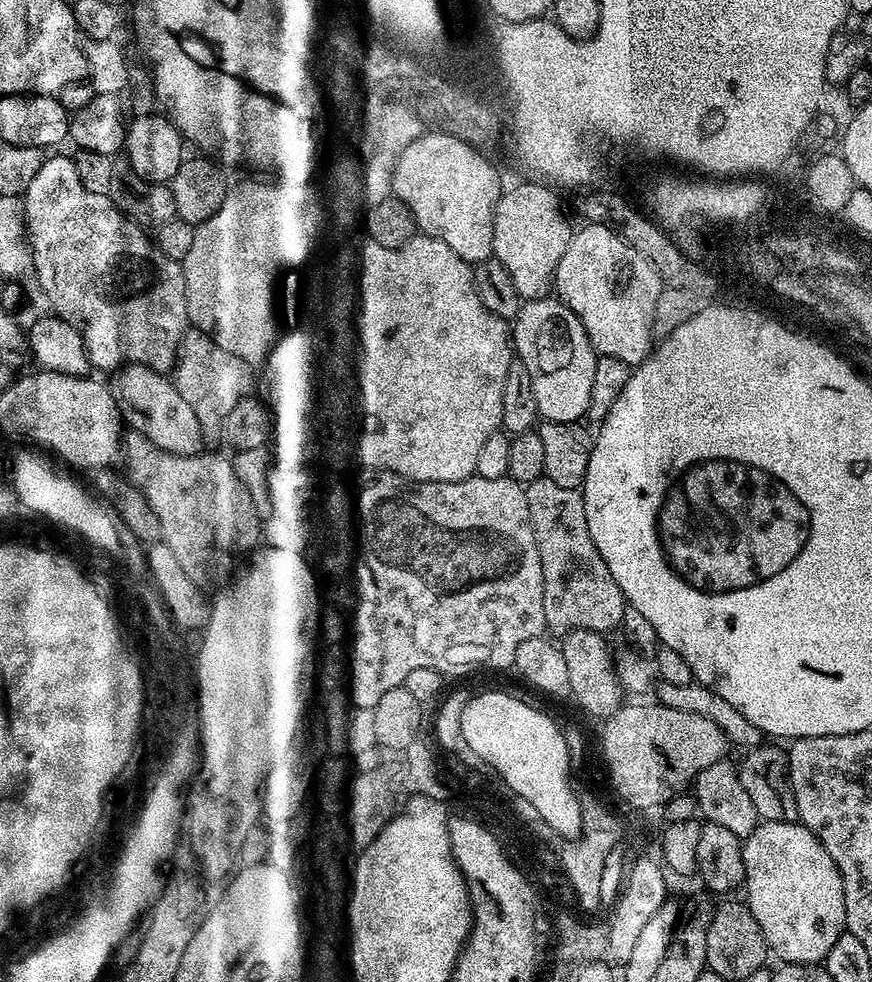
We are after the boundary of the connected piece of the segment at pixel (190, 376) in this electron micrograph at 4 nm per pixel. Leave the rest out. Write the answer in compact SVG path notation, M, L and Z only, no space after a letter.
M189 327L180 340L180 349L176 351L176 367L174 383L178 394L190 405L190 410L198 418L205 433L212 434L220 424L251 392L253 365L242 362L242 358L234 358L227 350L222 350L218 342L214 342L204 332Z

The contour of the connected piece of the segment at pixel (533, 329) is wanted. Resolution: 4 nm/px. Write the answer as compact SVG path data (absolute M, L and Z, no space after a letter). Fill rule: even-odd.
M559 298L529 300L521 303L520 313L518 313L515 320L511 321L510 335L515 355L526 366L526 370L530 370L530 382L534 382L534 399L538 402L538 410L540 411L541 417L543 417L545 421L553 420L554 422L566 422L567 424L577 423L577 421L587 413L588 407L590 406L590 386L594 386L594 366L596 365L596 357L598 355L596 349L592 347L590 338L586 334L586 330L582 326L579 318L577 318Z

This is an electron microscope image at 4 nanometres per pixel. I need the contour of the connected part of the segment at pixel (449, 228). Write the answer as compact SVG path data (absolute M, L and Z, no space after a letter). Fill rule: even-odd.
M436 132L416 138L408 156L400 161L400 172L395 172L396 188L400 188L397 197L410 206L423 235L446 242L463 260L483 262L492 256L494 246L494 214L502 195L500 176L479 147L457 136Z

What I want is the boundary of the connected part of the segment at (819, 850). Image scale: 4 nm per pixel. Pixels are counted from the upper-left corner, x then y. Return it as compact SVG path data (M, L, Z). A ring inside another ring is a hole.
M770 822L757 824L749 836L743 837L744 883L743 891L748 891L746 903L754 914L762 934L766 938L771 955L781 956L781 961L790 964L819 965L830 954L830 946L846 931L846 898L842 890L842 878L834 858L826 854L822 842L797 822Z

